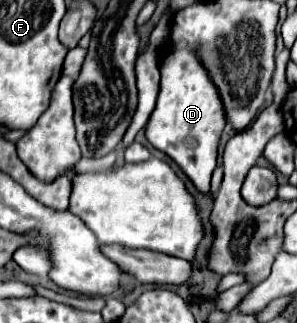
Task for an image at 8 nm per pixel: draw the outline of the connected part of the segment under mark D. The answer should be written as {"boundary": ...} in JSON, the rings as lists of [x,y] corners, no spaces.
{"boundary":[[[179,46],[161,64],[161,90],[145,126],[145,138],[185,172],[197,192],[207,194],[213,170],[217,168],[217,148],[223,128],[225,112],[217,88],[209,80],[195,50],[191,46]]]}

